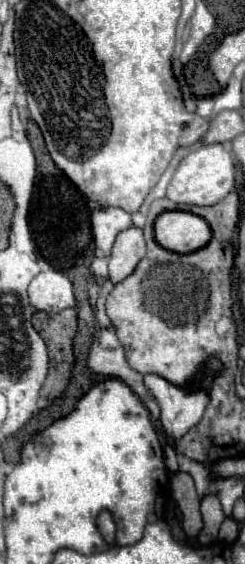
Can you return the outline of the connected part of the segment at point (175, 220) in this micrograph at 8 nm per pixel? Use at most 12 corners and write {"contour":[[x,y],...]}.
{"contour":[[185,211],[155,221],[155,241],[193,253],[212,238],[208,223]]}

